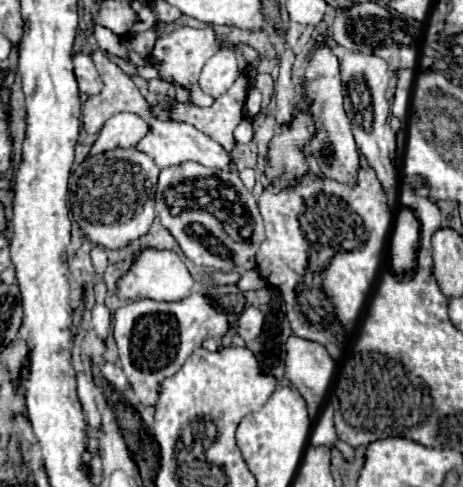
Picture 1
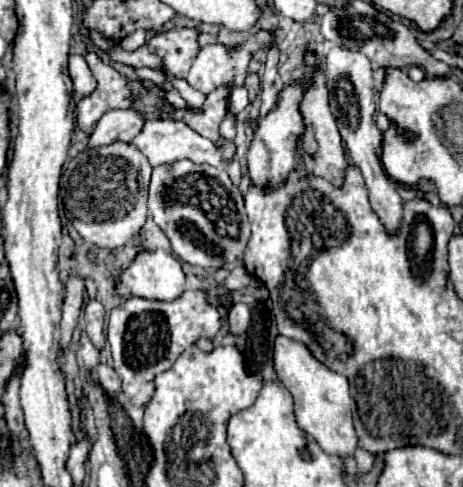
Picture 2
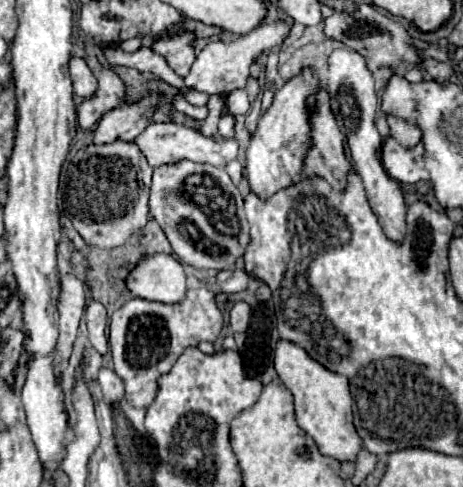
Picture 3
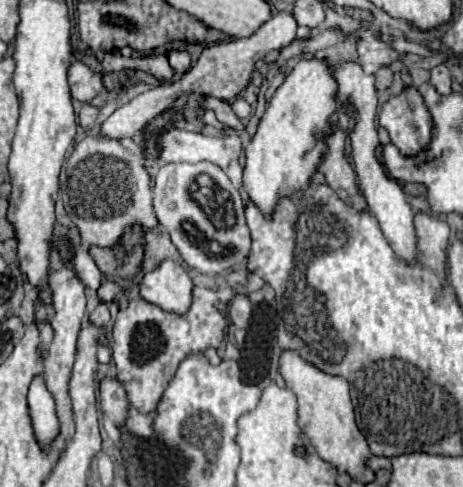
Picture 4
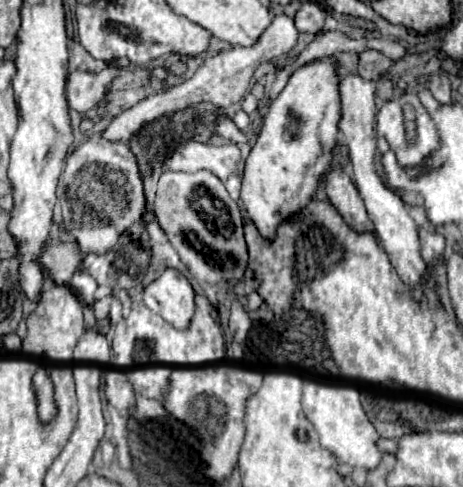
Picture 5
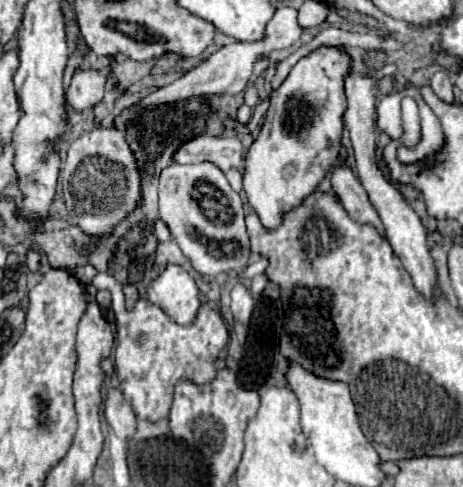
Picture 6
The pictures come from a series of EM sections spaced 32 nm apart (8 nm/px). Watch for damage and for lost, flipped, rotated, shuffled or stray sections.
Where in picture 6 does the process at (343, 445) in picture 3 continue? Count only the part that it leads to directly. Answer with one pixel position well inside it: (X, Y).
(330, 421)

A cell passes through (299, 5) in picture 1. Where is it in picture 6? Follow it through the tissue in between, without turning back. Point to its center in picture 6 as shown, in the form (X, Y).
(314, 13)

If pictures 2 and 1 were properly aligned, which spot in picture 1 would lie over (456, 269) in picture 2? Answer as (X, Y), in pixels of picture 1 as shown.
(440, 264)

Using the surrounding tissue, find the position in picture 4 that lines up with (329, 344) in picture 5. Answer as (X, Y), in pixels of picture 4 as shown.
(332, 320)

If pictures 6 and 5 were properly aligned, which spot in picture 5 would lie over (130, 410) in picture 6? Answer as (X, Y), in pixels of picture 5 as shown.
(133, 392)

